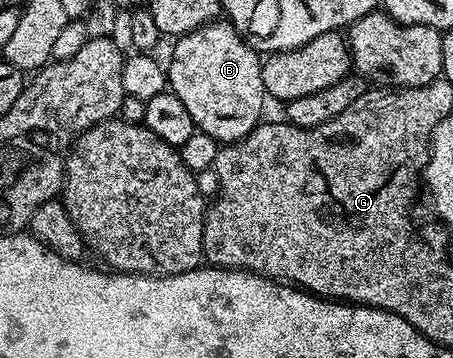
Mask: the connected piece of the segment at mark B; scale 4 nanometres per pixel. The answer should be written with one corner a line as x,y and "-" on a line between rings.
228,22
205,24
201,28
197,28
194,32
189,32
186,36
176,37
174,44
177,45
173,48
173,57
170,58
169,64
167,62
168,87
177,95
179,102
183,102
183,106
187,106
187,114
191,114
194,129
203,134
207,134
211,138
215,138
218,145
221,146
234,144
236,140
241,140
247,134
251,134
253,129
256,128
258,124
262,123
261,111
263,110
263,102
267,95
265,87
263,86
263,74
261,73
263,60
257,51
254,50
253,47
233,29
232,24

